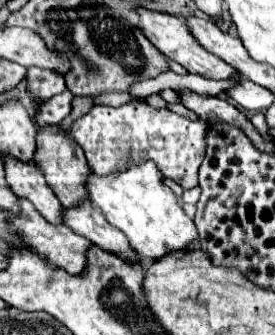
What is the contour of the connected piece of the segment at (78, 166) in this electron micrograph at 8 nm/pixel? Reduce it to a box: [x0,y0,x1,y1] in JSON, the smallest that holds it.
[33,124,89,206]

